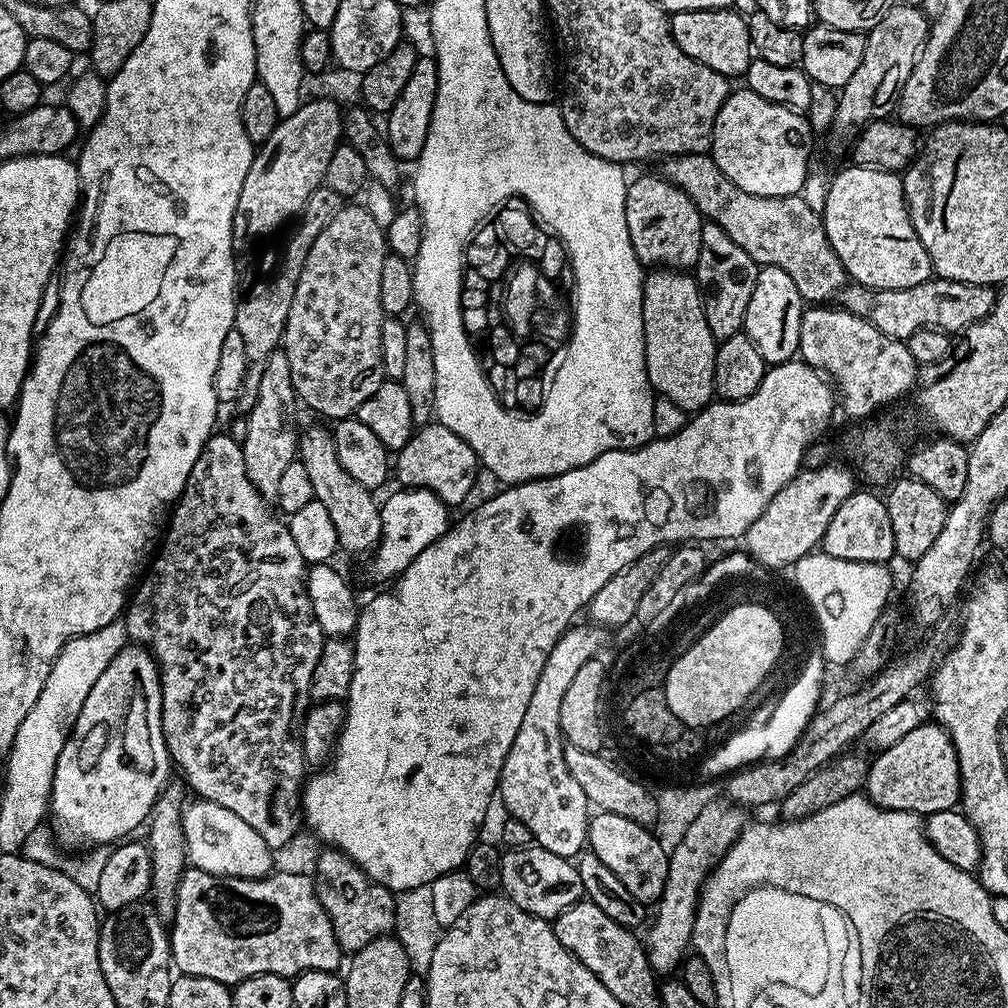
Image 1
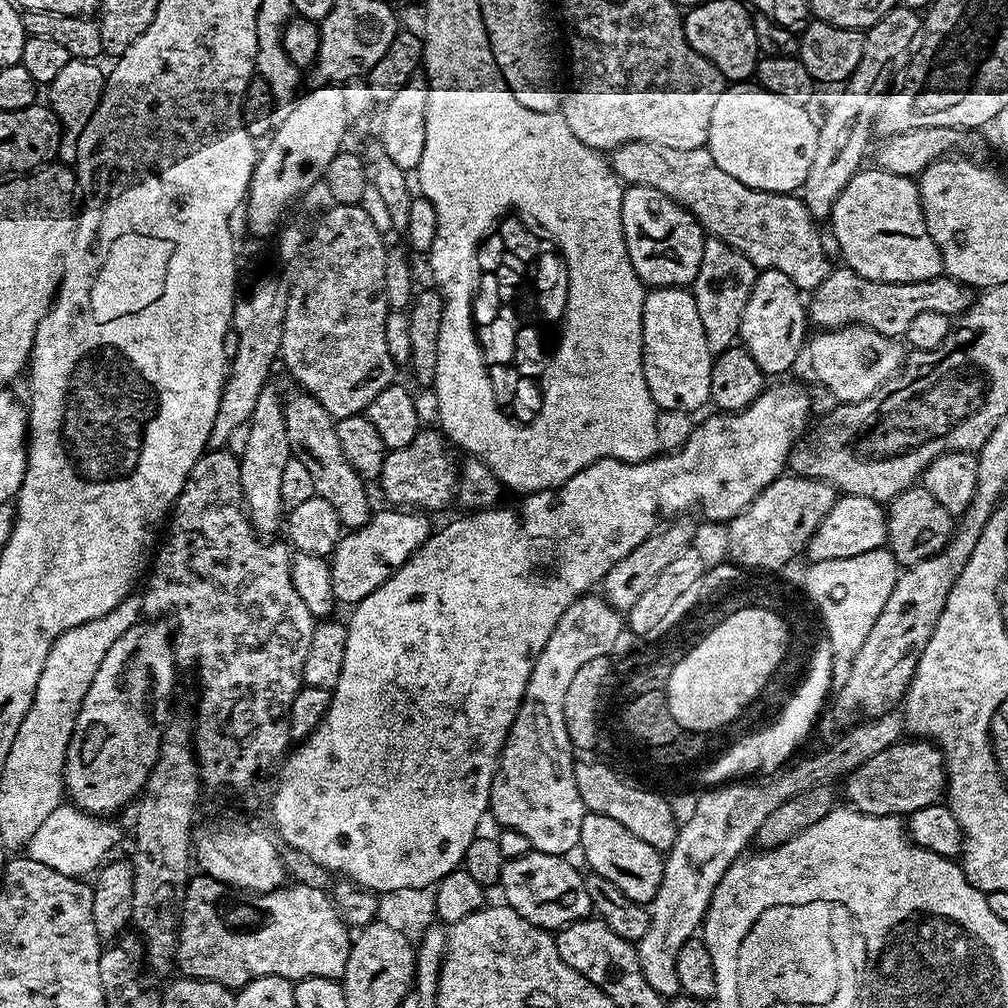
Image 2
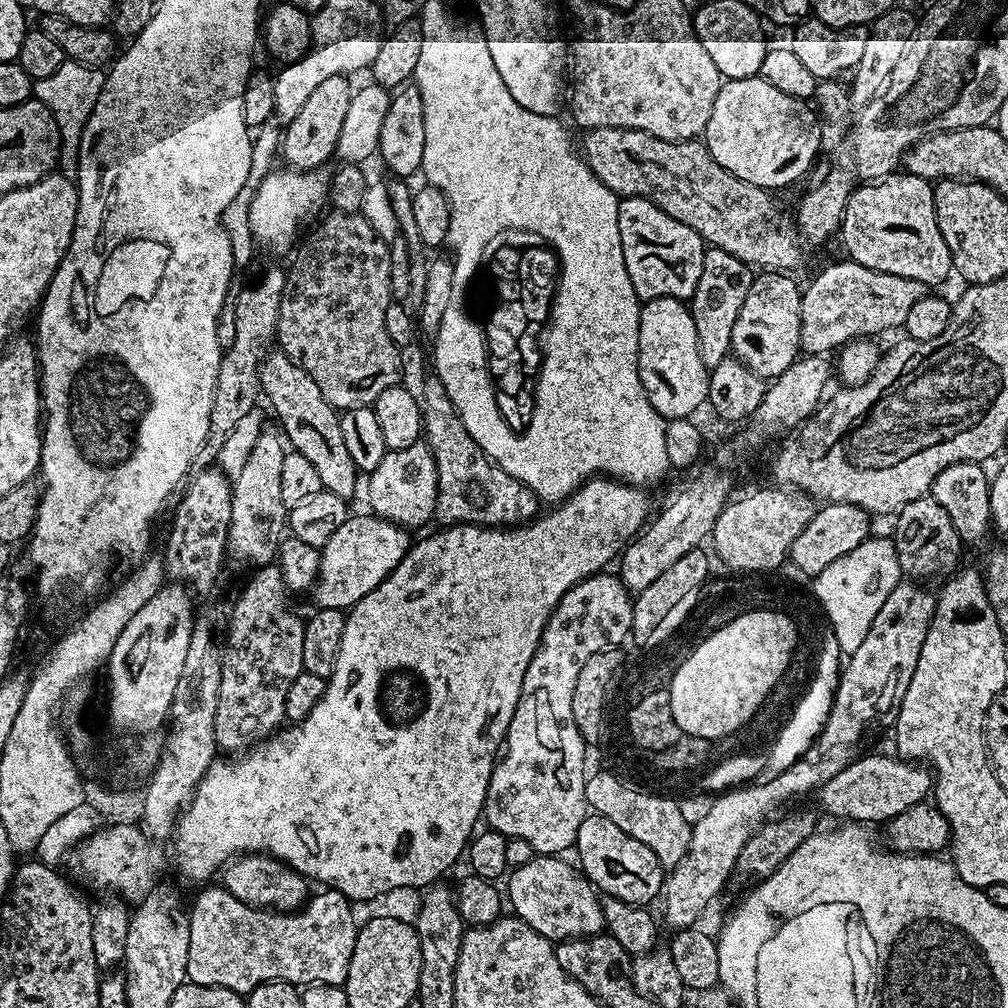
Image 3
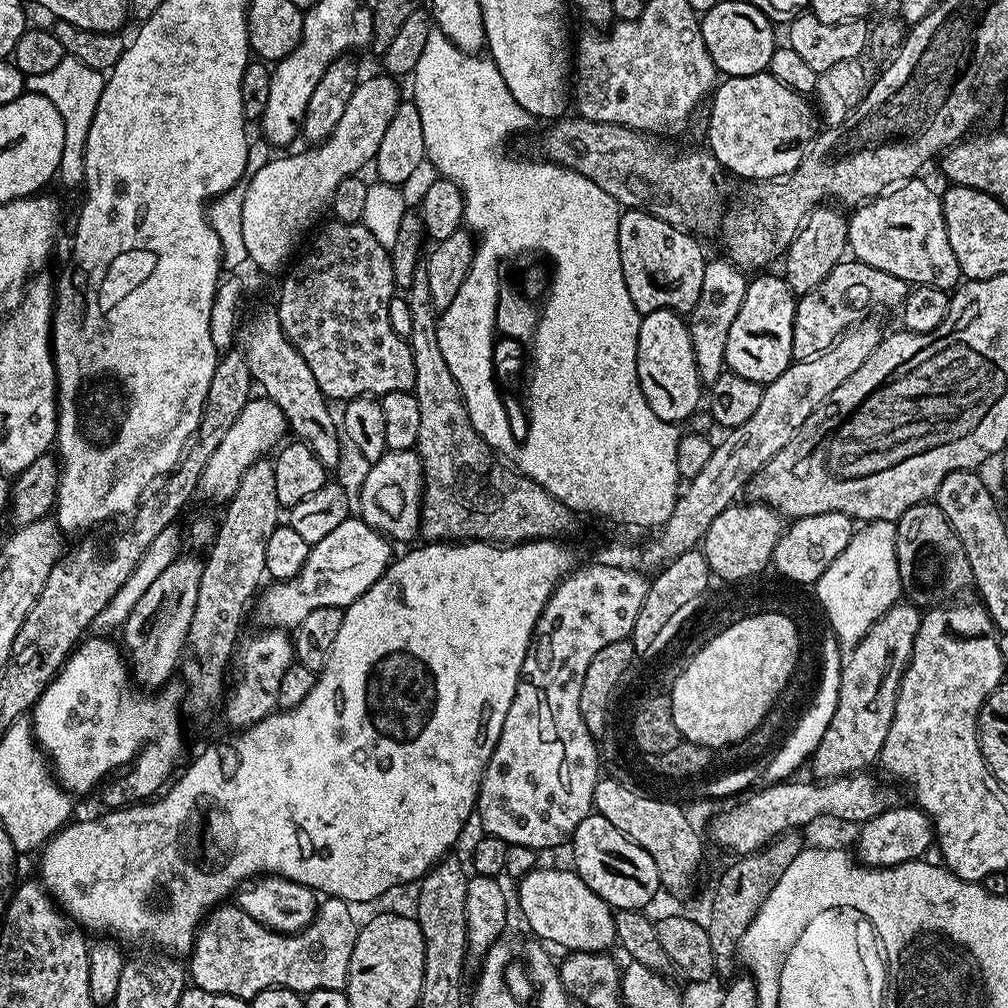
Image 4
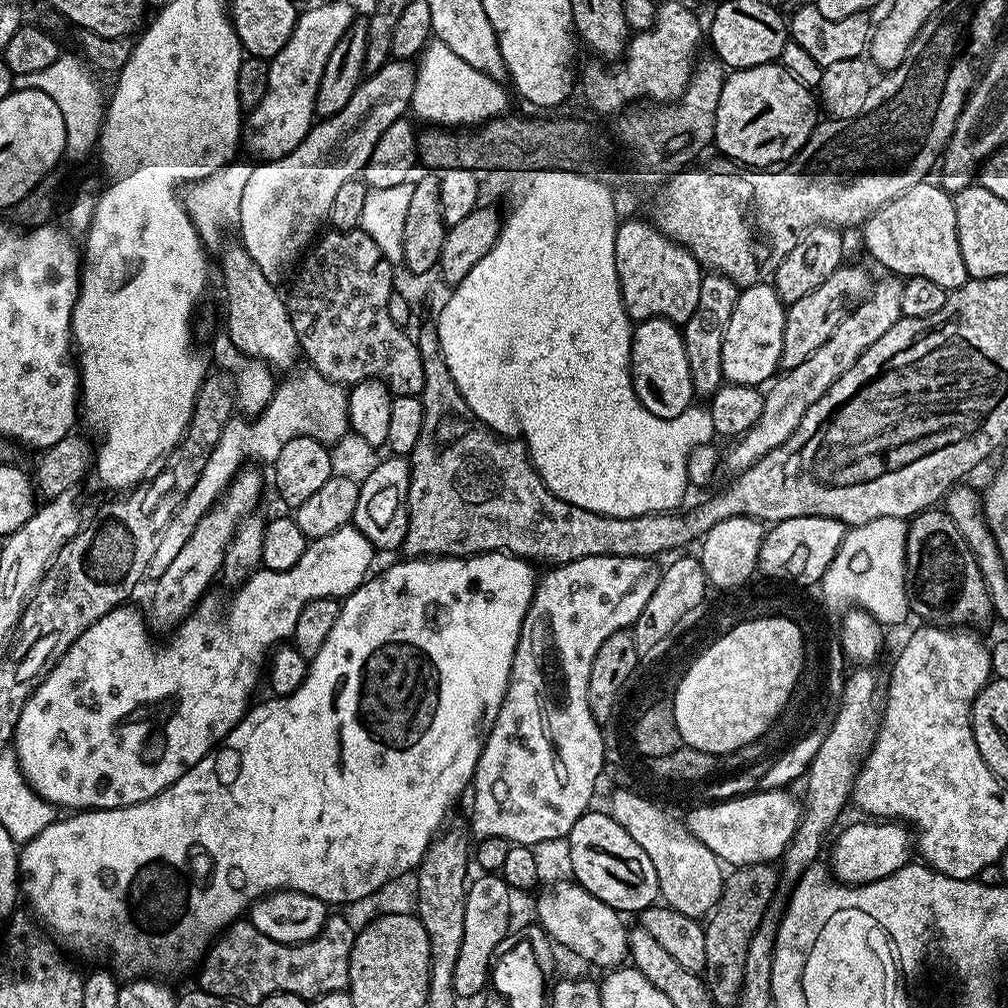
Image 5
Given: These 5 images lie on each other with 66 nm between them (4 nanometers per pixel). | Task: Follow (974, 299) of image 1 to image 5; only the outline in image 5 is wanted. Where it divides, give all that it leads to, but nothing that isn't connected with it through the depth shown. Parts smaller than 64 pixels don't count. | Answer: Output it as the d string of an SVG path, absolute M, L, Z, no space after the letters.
M842 266L818 286L818 290L810 290L803 298L798 298L798 302L787 305L786 308L786 330L782 334L782 358L780 368L787 370L794 366L802 366L822 342L834 334L834 330L842 322L842 318L851 312L870 291L870 279L860 268L848 268Z

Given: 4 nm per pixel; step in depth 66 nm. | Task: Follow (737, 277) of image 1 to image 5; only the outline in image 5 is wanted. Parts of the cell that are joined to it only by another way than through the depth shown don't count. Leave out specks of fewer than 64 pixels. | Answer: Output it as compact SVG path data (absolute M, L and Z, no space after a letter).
M708 272L700 281L698 306L682 325L686 362L690 365L690 382L697 397L710 398L725 383L722 374L722 342L726 338L726 326L730 326L732 311L740 294L741 289L734 281L727 280L717 272Z

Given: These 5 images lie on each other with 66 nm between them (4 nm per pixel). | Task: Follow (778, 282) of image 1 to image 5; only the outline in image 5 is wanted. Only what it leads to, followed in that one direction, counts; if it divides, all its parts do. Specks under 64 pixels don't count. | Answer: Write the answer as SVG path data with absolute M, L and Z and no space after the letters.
M771 283L752 284L749 288L743 289L732 311L730 326L726 326L726 338L722 342L722 374L725 381L729 384L767 385L780 368L782 334L785 330L786 305Z

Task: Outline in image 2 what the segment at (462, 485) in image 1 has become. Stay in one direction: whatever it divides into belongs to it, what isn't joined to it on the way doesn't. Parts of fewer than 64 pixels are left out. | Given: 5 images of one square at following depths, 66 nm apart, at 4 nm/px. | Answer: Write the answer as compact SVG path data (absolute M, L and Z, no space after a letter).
M425 427L420 431L410 446L393 448L385 455L378 483L389 505L433 514L448 503L453 503L458 472L454 464L452 468L449 441L435 427L432 428Z

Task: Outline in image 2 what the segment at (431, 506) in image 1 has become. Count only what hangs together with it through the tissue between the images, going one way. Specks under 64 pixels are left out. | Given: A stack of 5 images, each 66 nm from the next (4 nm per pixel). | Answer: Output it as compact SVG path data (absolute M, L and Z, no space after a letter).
M388 506L385 509L385 512L373 511L361 528L345 531L336 543L336 549L330 557L332 589L341 605L344 603L348 604L347 606L355 606L359 600L366 598L366 594L378 590L378 586L389 580L428 540L430 527L428 528L427 515L416 510L401 510L396 506Z

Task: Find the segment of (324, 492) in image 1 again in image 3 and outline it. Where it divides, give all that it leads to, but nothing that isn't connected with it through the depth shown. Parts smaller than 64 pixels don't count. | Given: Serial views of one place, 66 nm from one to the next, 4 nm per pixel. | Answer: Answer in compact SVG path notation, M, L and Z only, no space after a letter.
M272 350L260 365L260 390L263 399L272 403L272 408L280 419L279 431L283 439L290 445L291 451L302 454L302 458L314 466L321 489L340 500L351 501L351 496L356 492L358 470L350 453L346 451L346 441L342 438L341 413L332 408L326 398L322 398L318 382L306 374L299 362L291 360L284 352Z

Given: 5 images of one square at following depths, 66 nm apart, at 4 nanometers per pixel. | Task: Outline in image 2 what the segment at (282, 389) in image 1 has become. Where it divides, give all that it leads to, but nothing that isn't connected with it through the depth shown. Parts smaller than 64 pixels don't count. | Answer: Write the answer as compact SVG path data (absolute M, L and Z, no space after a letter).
M266 386L262 394L258 394L258 406L254 406L254 414L248 419L250 439L246 450L238 456L240 461L240 489L244 495L244 511L248 520L260 534L276 534L281 531L286 509L282 502L282 470L290 458L288 439L286 438L286 422L284 421L284 405L282 396Z

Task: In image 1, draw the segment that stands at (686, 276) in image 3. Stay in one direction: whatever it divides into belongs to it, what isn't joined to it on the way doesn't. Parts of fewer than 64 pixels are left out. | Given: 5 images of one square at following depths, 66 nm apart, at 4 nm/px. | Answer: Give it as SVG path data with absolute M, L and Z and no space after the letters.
M663 175L640 176L629 183L626 190L626 228L630 230L634 254L638 254L640 263L649 269L695 269L704 223L698 206L694 206L687 194L678 185L665 180Z

